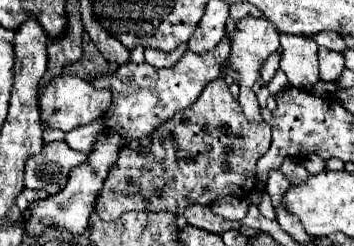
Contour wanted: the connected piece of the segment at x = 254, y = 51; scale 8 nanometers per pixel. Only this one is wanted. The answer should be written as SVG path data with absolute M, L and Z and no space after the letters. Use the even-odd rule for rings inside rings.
M243 18L235 24L233 32L227 32L229 42L231 42L231 54L227 64L223 66L225 70L235 70L239 74L239 88L241 88L241 96L239 96L239 104L243 106L247 118L251 120L261 120L259 114L259 104L257 104L257 96L251 96L251 86L257 82L259 78L259 70L265 64L265 60L277 52L279 48L279 32L275 30L275 26L267 20L267 18Z

